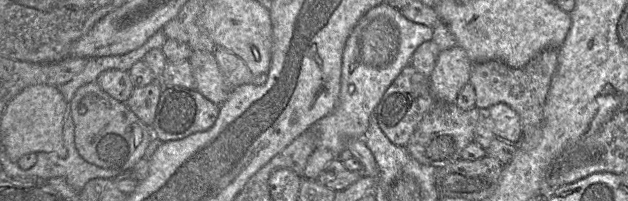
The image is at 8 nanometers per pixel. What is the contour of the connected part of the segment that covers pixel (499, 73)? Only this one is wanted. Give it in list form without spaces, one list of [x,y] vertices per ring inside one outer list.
[[[548,47],[520,68],[512,68],[500,60],[474,62],[471,66],[469,82],[476,95],[475,107],[486,111],[492,105],[504,103],[516,111],[522,126],[522,137],[517,144],[521,148],[532,149],[540,141],[543,109],[551,79],[558,66],[558,51],[557,47]]]

